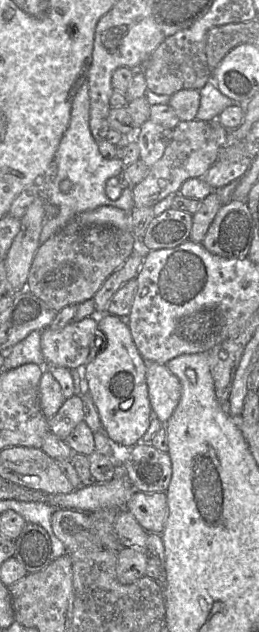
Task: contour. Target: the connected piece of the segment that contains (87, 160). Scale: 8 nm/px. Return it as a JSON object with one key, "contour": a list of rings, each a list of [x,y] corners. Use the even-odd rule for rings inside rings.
{"contour":[[[86,80],[73,99],[69,125],[54,155],[57,172],[52,180],[44,181],[40,190],[40,197],[44,202],[44,208],[46,204],[59,208],[58,215],[47,219],[44,223],[39,238],[40,244],[47,241],[81,212],[91,211],[100,206],[113,206],[126,212],[131,212],[134,208],[133,191],[130,188],[123,189],[121,196],[116,200],[109,199],[106,196],[106,181],[111,177],[117,177],[125,166],[123,161],[117,157],[108,160],[101,155],[97,142],[91,134],[89,122],[90,98]],[[63,180],[69,180],[72,183],[71,190],[68,193],[63,193],[59,188],[59,184]]]}

